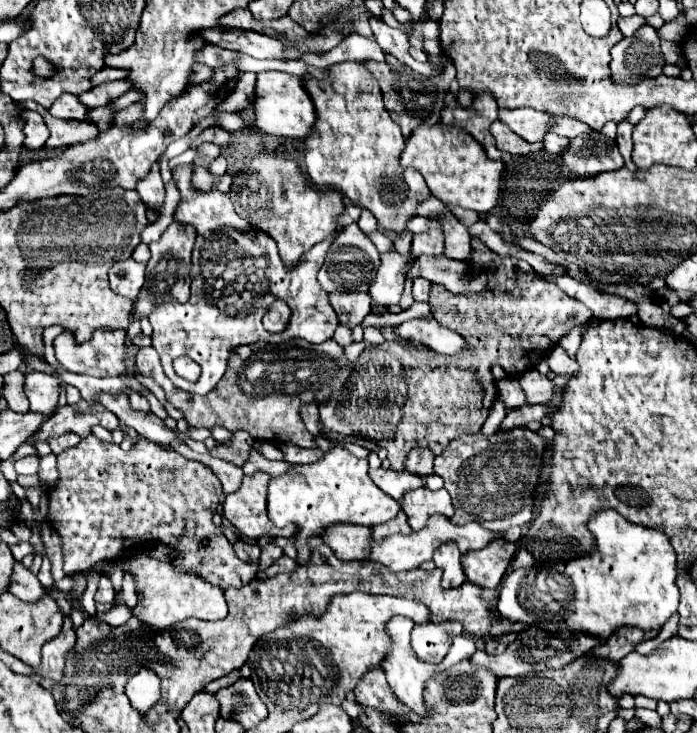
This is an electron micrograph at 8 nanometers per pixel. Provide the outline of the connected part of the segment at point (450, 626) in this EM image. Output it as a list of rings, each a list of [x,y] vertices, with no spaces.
[[[444,621],[444,623],[422,623],[422,625],[414,625],[412,631],[412,649],[416,651],[416,655],[426,661],[432,663],[432,651],[438,651],[438,663],[446,657],[452,639],[456,635],[460,635],[464,629],[458,621]]]

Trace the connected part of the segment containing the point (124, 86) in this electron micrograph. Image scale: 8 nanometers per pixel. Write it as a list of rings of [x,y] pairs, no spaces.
[[[118,79],[118,81],[112,81],[112,83],[102,83],[100,87],[82,93],[82,95],[80,95],[80,101],[82,101],[82,105],[84,105],[86,109],[96,109],[96,107],[102,107],[102,105],[106,105],[108,101],[120,97],[122,93],[130,91],[130,87],[132,87],[132,85],[130,85],[130,81],[126,81],[126,79]]]

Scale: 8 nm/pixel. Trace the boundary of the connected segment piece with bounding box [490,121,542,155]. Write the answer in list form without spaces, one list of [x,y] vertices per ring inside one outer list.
[[[494,121],[490,125],[490,133],[496,139],[496,147],[512,155],[526,155],[526,153],[534,153],[542,149],[542,143],[526,143],[522,137],[512,133],[506,125],[500,125],[500,121]]]

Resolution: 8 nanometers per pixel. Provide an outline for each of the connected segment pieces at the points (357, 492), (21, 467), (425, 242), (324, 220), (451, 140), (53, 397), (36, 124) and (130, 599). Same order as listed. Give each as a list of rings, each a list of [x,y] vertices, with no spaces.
[[[332,443],[332,447],[324,453],[324,457],[316,463],[308,465],[296,465],[294,469],[286,471],[280,477],[270,479],[270,489],[268,489],[268,517],[276,527],[286,527],[288,523],[296,523],[300,527],[298,533],[298,563],[304,563],[308,559],[310,547],[306,545],[306,537],[310,535],[320,535],[328,525],[332,523],[356,523],[364,527],[374,527],[380,521],[390,521],[396,517],[400,511],[398,501],[388,497],[384,491],[380,491],[372,479],[368,477],[368,461],[354,457],[350,451],[340,447],[338,443]]]
[[[24,457],[24,459],[16,459],[14,461],[14,471],[18,475],[34,475],[38,473],[38,457]]]
[[[428,219],[428,229],[414,235],[412,241],[412,251],[416,253],[416,257],[420,255],[442,255],[444,251],[444,233],[442,233],[442,225],[440,219]]]
[[[268,155],[252,159],[246,169],[234,175],[230,199],[240,217],[248,219],[252,227],[268,233],[278,243],[280,257],[286,265],[294,265],[302,253],[330,237],[338,229],[336,221],[344,211],[338,191],[318,193],[306,183],[298,163]]]
[[[442,121],[434,125],[422,123],[406,139],[400,163],[404,167],[414,167],[416,171],[420,171],[432,195],[442,203],[458,205],[484,215],[494,209],[498,201],[504,163],[488,159],[484,147],[458,125],[444,125]]]
[[[28,373],[24,381],[24,393],[30,399],[30,409],[52,415],[58,405],[60,381],[46,373]]]
[[[24,111],[22,117],[26,119],[24,125],[25,140],[23,146],[32,151],[38,151],[46,145],[50,133],[46,133],[46,125],[42,121],[42,117],[34,111]]]
[[[124,575],[124,581],[122,581],[122,587],[116,595],[118,599],[114,599],[114,605],[126,605],[128,609],[134,609],[136,607],[136,601],[138,601],[138,595],[136,595],[136,589],[134,589],[134,581],[130,575]]]

